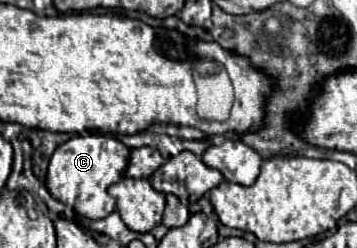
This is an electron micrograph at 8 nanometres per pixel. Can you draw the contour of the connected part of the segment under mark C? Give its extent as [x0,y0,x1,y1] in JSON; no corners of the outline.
[47,133,129,219]

